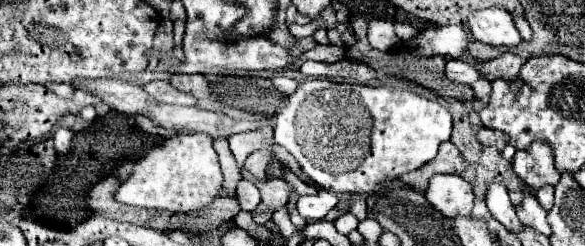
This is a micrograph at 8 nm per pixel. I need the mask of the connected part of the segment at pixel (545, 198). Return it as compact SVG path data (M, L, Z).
M552 186L540 188L540 190L536 192L536 198L538 198L538 202L540 202L546 210L550 210L552 204L554 204L554 188L552 188Z

